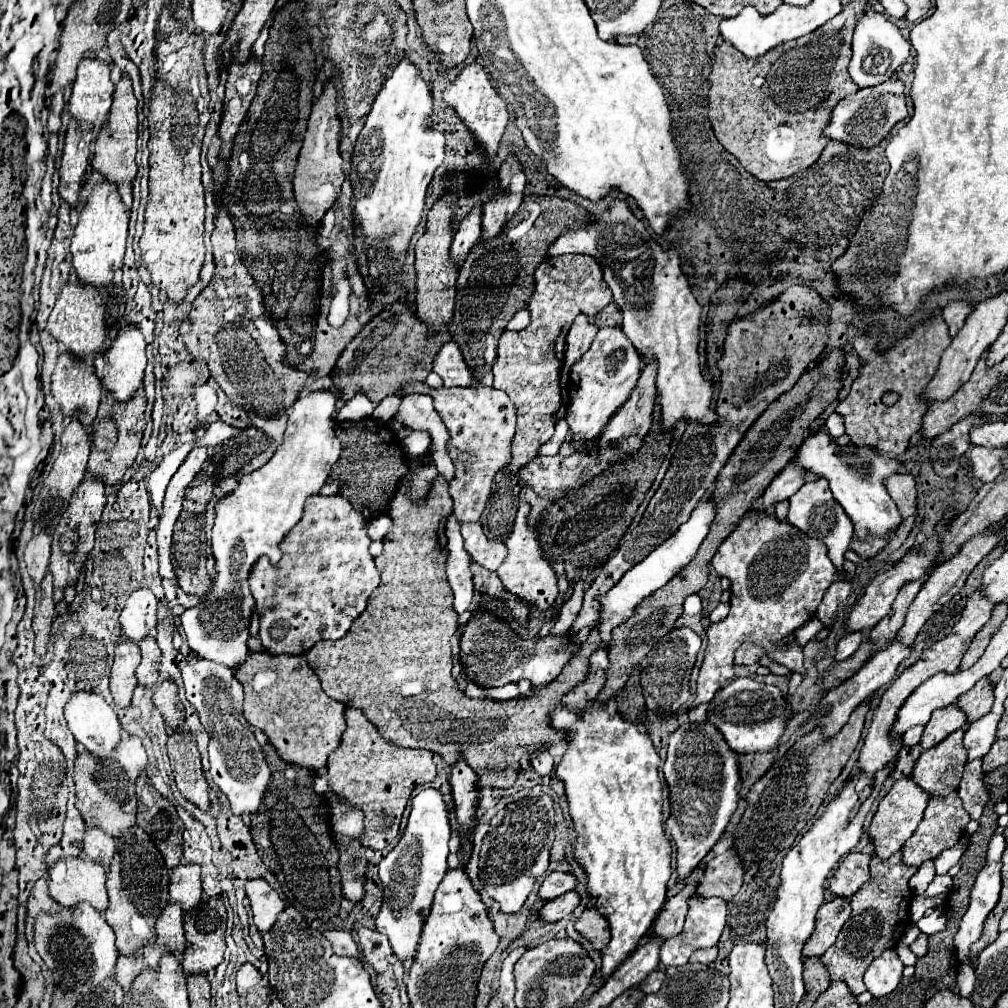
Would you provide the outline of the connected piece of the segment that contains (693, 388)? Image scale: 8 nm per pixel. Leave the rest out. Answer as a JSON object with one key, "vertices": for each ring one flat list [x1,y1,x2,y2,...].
{"vertices":[[616,198,598,222,588,224,586,228,568,230,548,250,550,256,568,252,582,252,596,258,604,270,606,284,614,294,612,300,622,310,622,332,644,362,654,362,658,366,656,390,662,430,672,430,680,420,698,424,718,422,716,412,710,408,710,382,702,378,698,362,702,306,690,292,676,250,664,250,656,240,650,240,650,232,644,230,644,224,630,212,626,200]]}

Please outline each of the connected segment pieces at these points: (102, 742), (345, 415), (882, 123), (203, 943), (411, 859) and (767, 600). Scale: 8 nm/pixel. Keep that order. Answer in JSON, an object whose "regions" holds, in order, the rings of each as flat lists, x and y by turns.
{"regions":[[[86,690,74,692,64,706,64,716,66,716,66,722,68,722,70,732,74,734,76,742,80,742,86,750,90,750,98,758,108,758,112,754,112,750,116,748,116,744,120,740,122,728,120,728,116,710,100,694,86,692]],[[356,394,354,400,344,402,344,406,340,408,336,420,340,420,340,422,344,422,344,420,356,422,356,420,372,416,372,410,374,410,374,404,364,394]],[[888,80,878,86,862,88,850,96,846,96,838,106,834,106,828,126,822,130,822,136,830,138,832,142,844,142,850,146,856,146,860,150,868,150,872,146,878,146,884,136,908,116,906,98,904,98,904,82,902,80]],[[204,894,198,906,184,912,184,934,186,934,186,950,184,950,184,958,182,958,184,972,188,972,188,974,210,972,222,962,224,948,226,948,224,930,226,930,226,908,224,908,222,900,208,898]],[[426,788,412,800,412,812,404,836,378,866,380,880,384,884,384,904,376,918,376,930,390,938,392,950,402,964,414,960,416,944,430,912,434,892,448,870,446,858,450,854,450,836,452,832,442,794,434,788]],[[748,512,736,530,720,544,710,564,718,576,732,580,732,600,730,614,722,622,710,624,706,630,708,648,692,706,710,702,716,690,732,680,734,652,742,642,758,642,760,646,766,646,772,660,784,664,792,672,804,674,803,649,788,646,786,650,778,650,776,646,814,616,824,592,838,580,834,564,828,558,828,548,822,542,808,538,788,522,778,522,768,514]]]}

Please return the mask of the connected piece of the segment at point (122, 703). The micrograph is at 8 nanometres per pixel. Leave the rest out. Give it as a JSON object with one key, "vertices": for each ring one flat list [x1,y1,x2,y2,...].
{"vertices":[[120,638,116,646,116,658,110,670,110,692,120,708,130,706,132,692,136,688,136,666,140,662,140,648,130,638]]}

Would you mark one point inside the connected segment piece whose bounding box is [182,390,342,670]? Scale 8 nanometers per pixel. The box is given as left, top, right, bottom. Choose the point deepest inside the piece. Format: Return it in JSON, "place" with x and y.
{"place":[251,522]}

